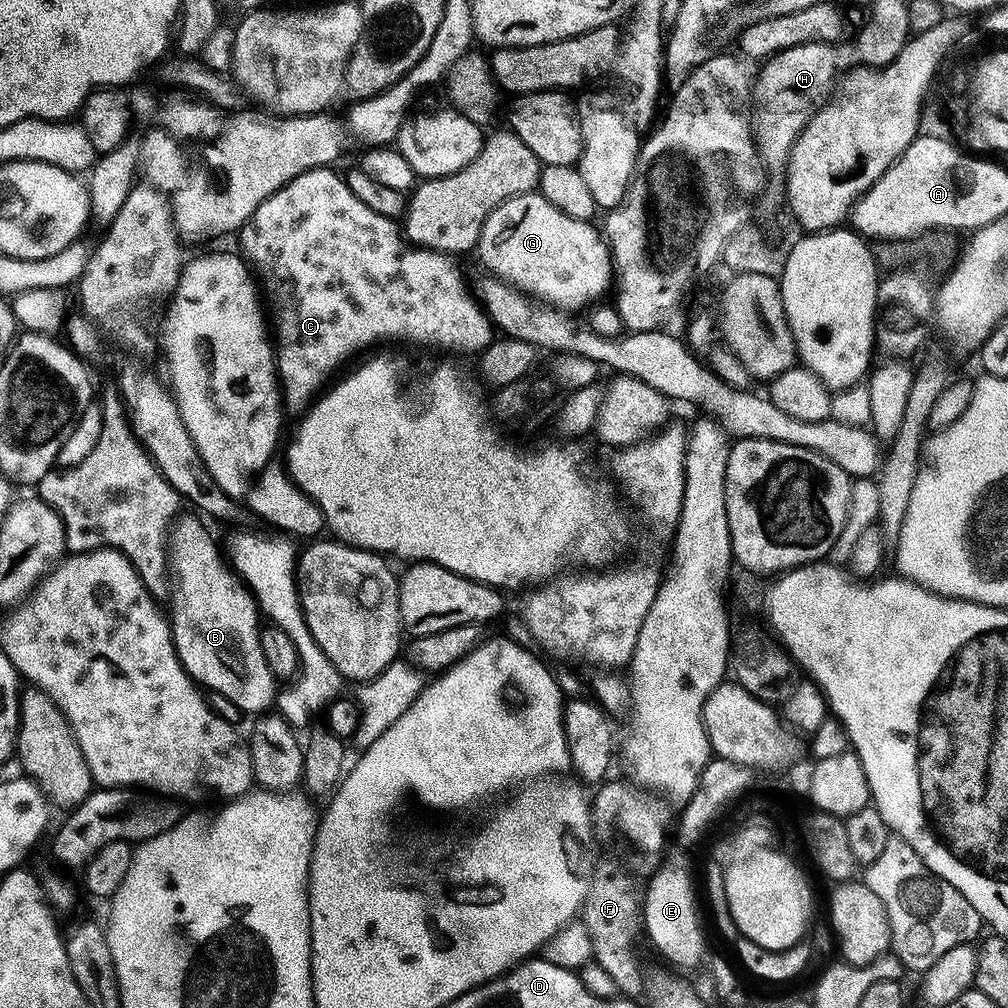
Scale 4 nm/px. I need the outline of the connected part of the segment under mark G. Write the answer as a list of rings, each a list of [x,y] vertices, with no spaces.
[[[530,190],[526,194],[518,194],[514,198],[510,198],[506,202],[502,202],[494,211],[486,218],[486,222],[482,226],[482,234],[480,235],[480,243],[478,245],[478,253],[488,264],[496,264],[500,260],[500,264],[496,264],[490,268],[491,275],[497,280],[504,280],[507,284],[517,288],[519,292],[525,292],[527,296],[533,297],[543,303],[550,305],[552,308],[559,308],[561,312],[576,314],[579,308],[584,308],[587,304],[595,302],[599,296],[604,296],[614,284],[614,265],[612,263],[612,254],[608,250],[608,241],[604,239],[601,229],[595,228],[595,223],[587,220],[579,220],[578,218],[570,218],[570,214],[562,214],[562,210],[558,210],[552,202],[545,198],[539,190]]]

